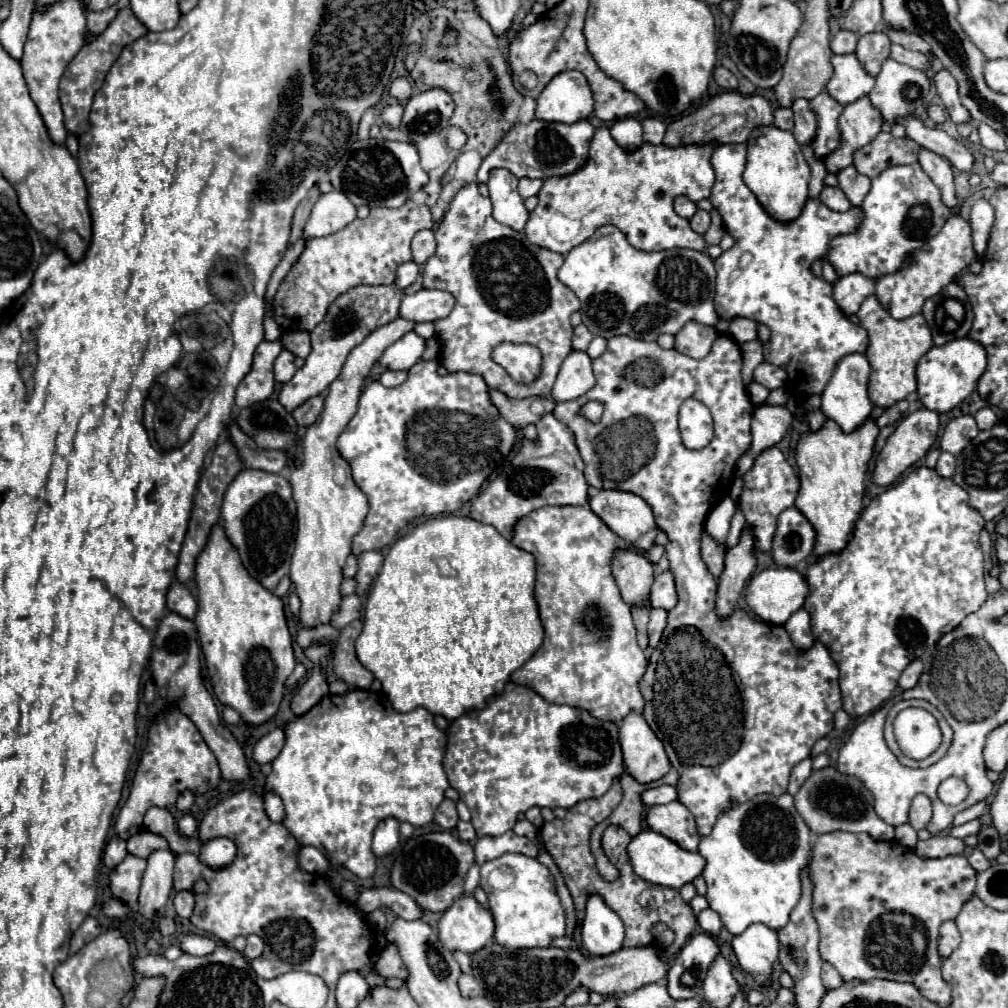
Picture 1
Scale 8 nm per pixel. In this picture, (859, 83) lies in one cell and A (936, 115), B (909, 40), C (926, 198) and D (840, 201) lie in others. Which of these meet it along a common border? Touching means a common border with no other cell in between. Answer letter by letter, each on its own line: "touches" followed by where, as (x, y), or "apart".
A: apart
B: apart
C: apart
D: apart

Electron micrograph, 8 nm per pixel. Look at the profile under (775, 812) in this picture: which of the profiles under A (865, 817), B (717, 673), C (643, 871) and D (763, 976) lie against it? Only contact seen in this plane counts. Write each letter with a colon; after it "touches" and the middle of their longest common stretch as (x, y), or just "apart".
A: touches (800, 815)
B: touches (739, 804)
C: touches (704, 861)
D: touches (756, 923)

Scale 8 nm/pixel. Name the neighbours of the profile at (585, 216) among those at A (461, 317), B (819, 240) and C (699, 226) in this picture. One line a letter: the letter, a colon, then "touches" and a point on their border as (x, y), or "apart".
A: touches (539, 245)
B: touches (713, 171)
C: touches (693, 229)

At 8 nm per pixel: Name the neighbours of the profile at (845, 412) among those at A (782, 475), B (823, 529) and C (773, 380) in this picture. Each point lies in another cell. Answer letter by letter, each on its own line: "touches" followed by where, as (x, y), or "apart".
A: apart
B: touches (843, 429)
C: apart

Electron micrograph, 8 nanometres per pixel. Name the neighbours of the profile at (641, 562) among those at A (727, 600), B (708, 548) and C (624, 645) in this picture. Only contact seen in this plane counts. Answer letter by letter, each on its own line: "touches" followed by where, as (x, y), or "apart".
A: apart
B: apart
C: touches (613, 576)

